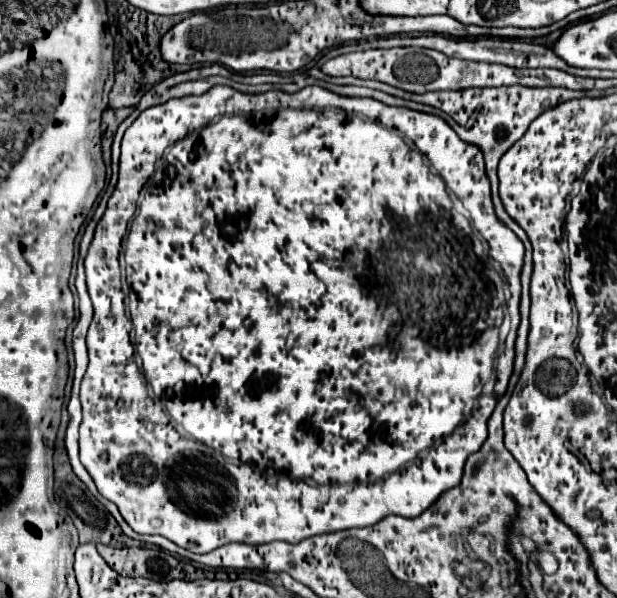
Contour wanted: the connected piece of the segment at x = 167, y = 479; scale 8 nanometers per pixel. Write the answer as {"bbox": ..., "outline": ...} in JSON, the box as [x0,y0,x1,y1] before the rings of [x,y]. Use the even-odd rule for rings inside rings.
{"bbox":[79,86,525,554],"outline":[[[213,86],[213,88],[211,88],[211,90],[209,90],[209,92],[205,92],[205,94],[201,94],[201,96],[183,96],[183,98],[173,98],[173,100],[169,100],[169,102],[165,102],[165,104],[157,104],[157,106],[151,106],[151,108],[149,108],[149,110],[143,110],[143,112],[141,112],[141,116],[139,116],[139,118],[137,118],[137,120],[135,120],[135,122],[133,122],[133,124],[131,124],[131,126],[129,126],[129,128],[127,128],[127,132],[125,132],[125,136],[123,136],[123,142],[121,142],[121,164],[119,164],[119,182],[117,182],[117,186],[115,186],[115,192],[113,192],[113,194],[111,194],[111,198],[109,198],[109,204],[107,204],[107,210],[105,210],[105,214],[103,214],[103,218],[101,218],[101,220],[99,220],[99,224],[97,224],[97,228],[95,228],[95,236],[93,236],[93,242],[91,242],[91,246],[89,246],[89,252],[87,252],[87,258],[85,258],[85,272],[87,272],[87,288],[89,288],[89,296],[91,296],[91,300],[93,300],[93,308],[95,308],[95,316],[93,316],[93,322],[91,322],[91,332],[89,332],[89,334],[87,334],[87,348],[89,348],[89,368],[87,368],[87,372],[85,372],[85,378],[83,378],[83,382],[81,382],[81,406],[83,406],[83,422],[81,422],[81,438],[79,438],[79,446],[81,446],[81,462],[83,462],[83,466],[85,466],[85,468],[87,468],[87,472],[89,472],[89,474],[91,474],[91,478],[93,478],[93,482],[95,482],[95,484],[97,484],[97,490],[99,490],[99,494],[101,494],[101,496],[105,496],[105,498],[107,498],[107,500],[111,500],[111,502],[113,502],[113,504],[117,504],[117,508],[119,508],[119,512],[121,512],[121,516],[123,516],[123,518],[125,518],[125,522],[127,522],[127,524],[129,524],[129,526],[131,526],[131,528],[133,528],[133,530],[135,530],[135,532],[137,532],[137,534],[159,534],[159,536],[165,536],[165,538],[169,538],[169,540],[171,540],[171,542],[175,542],[175,544],[177,544],[177,546],[181,546],[181,548],[187,548],[187,550],[191,550],[191,552],[197,552],[197,554],[205,554],[205,552],[211,552],[211,550],[215,550],[215,548],[219,548],[219,546],[223,546],[223,544],[229,544],[229,542],[245,542],[245,544],[265,544],[265,542],[273,542],[273,540],[283,540],[283,542],[293,542],[293,544],[295,544],[295,542],[301,542],[301,540],[305,540],[305,538],[311,538],[311,536],[317,536],[317,534],[329,534],[329,532],[339,532],[339,530],[349,530],[349,528],[365,528],[365,526],[371,526],[371,524],[375,524],[375,522],[379,522],[379,520],[381,520],[381,518],[385,518],[385,516],[389,516],[389,514],[397,514],[397,516],[405,516],[405,518],[409,518],[409,516],[419,516],[419,514],[421,514],[421,512],[423,512],[423,510],[427,510],[427,508],[429,508],[429,506],[431,506],[431,504],[433,504],[433,502],[435,502],[435,500],[437,500],[437,498],[439,498],[439,496],[441,496],[441,492],[445,492],[445,490],[451,490],[451,488],[455,488],[455,486],[457,486],[457,484],[459,484],[459,482],[461,482],[461,474],[463,474],[463,464],[465,464],[465,460],[467,460],[467,458],[469,458],[469,456],[471,456],[471,454],[473,454],[473,452],[477,452],[477,450],[479,450],[479,448],[481,448],[481,444],[483,444],[483,442],[485,442],[485,438],[487,438],[487,420],[489,420],[489,416],[491,416],[491,412],[493,412],[493,408],[495,408],[495,404],[497,404],[497,398],[499,398],[499,396],[501,396],[501,394],[505,394],[505,390],[507,390],[507,382],[509,382],[509,376],[511,376],[511,374],[513,374],[513,362],[515,362],[515,338],[517,338],[517,328],[519,328],[519,322],[521,322],[521,314],[519,314],[519,298],[521,298],[521,282],[519,282],[519,272],[521,272],[521,266],[523,266],[523,252],[525,252],[525,248],[523,248],[523,242],[521,242],[521,240],[519,240],[519,238],[517,238],[517,236],[515,236],[515,232],[513,232],[513,230],[509,230],[509,228],[507,228],[507,226],[505,226],[505,224],[503,224],[503,222],[499,222],[499,220],[497,220],[497,216],[495,216],[495,208],[493,208],[493,202],[491,202],[491,184],[489,184],[489,178],[487,178],[487,174],[485,174],[485,164],[483,164],[483,158],[481,158],[481,150],[477,150],[477,148],[475,148],[475,146],[471,146],[471,144],[467,144],[467,142],[463,142],[463,140],[461,140],[461,138],[459,138],[459,136],[457,136],[457,134],[455,134],[455,132],[453,132],[453,130],[451,130],[451,126],[449,126],[449,124],[447,124],[447,122],[445,122],[445,120],[443,120],[443,118],[439,118],[439,116],[435,116],[435,114],[425,114],[425,112],[417,112],[417,110],[409,110],[409,108],[393,108],[393,106],[387,106],[387,104],[383,104],[383,102],[379,102],[379,100],[375,100],[375,98],[347,98],[347,96],[339,96],[339,94],[333,94],[333,92],[329,92],[329,90],[327,90],[327,89],[325,89],[325,88],[322,88],[322,87],[321,87],[321,86],[307,86],[307,87],[305,87],[305,88],[304,88],[304,89],[302,89],[302,90],[301,90],[301,92],[295,92],[295,94],[287,94],[287,92],[277,92],[277,90],[271,90],[271,92],[265,92],[265,94],[241,94],[241,92],[237,92],[237,90],[233,90],[233,88],[229,88],[229,86]],[[387,126],[389,126],[389,128],[397,128],[397,130],[401,130],[401,132],[403,132],[403,134],[405,134],[405,136],[407,136],[407,138],[409,138],[409,140],[411,140],[411,142],[413,142],[413,144],[415,144],[415,146],[417,146],[417,150],[419,150],[419,152],[421,152],[421,154],[417,154],[417,150],[415,150],[415,148],[411,148],[411,146],[409,146],[409,144],[405,144],[405,140],[403,140],[403,138],[401,138],[401,136],[399,136],[399,134],[397,134],[397,130],[389,130],[389,128],[387,128]],[[163,154],[165,154],[165,158],[163,158],[163,164],[159,164],[159,166],[155,166],[155,164],[157,164],[157,160],[159,160],[159,158],[161,158],[161,156],[163,156]],[[423,154],[425,154],[425,156],[427,156],[427,158],[429,158],[429,162],[431,162],[431,164],[433,164],[433,166],[435,166],[435,170],[437,170],[437,172],[439,172],[439,174],[441,174],[441,176],[439,176],[439,174],[431,174],[431,168],[429,168],[429,164],[427,164],[427,162],[425,162],[425,156],[423,156]],[[445,184],[447,184],[447,190],[449,190],[449,192],[453,192],[453,194],[455,194],[455,196],[457,196],[457,198],[459,198],[459,200],[461,200],[461,202],[463,202],[463,206],[465,206],[465,208],[467,208],[467,210],[469,210],[469,214],[471,214],[471,220],[473,220],[473,224],[475,224],[475,226],[477,226],[477,230],[479,230],[479,232],[481,232],[481,236],[483,236],[483,238],[485,238],[485,240],[487,240],[487,242],[489,242],[489,248],[491,248],[491,258],[495,258],[495,260],[497,260],[497,262],[501,262],[501,268],[503,268],[503,272],[505,272],[505,276],[507,276],[507,284],[509,284],[509,292],[511,292],[511,298],[509,298],[509,302],[507,302],[507,306],[509,306],[509,314],[511,314],[511,332],[509,332],[509,336],[507,336],[507,340],[505,340],[505,348],[503,348],[503,350],[501,350],[501,354],[499,354],[499,326],[501,326],[501,322],[503,322],[503,308],[505,308],[505,296],[503,296],[503,280],[501,280],[501,276],[499,276],[499,274],[497,274],[497,270],[495,270],[495,268],[493,268],[493,266],[491,266],[491,264],[489,264],[489,258],[487,258],[487,256],[481,256],[481,252],[475,252],[475,242],[473,242],[473,238],[471,238],[471,234],[469,234],[469,232],[463,232],[463,230],[461,230],[461,228],[459,228],[459,226],[457,226],[457,224],[455,224],[455,222],[453,222],[453,200],[451,200],[451,196],[449,196],[449,192],[447,192],[447,190],[445,190]],[[121,242],[123,242],[123,244],[125,244],[125,246],[123,246],[123,248],[125,248],[125,264],[127,264],[127,266],[125,266],[125,268],[127,268],[127,282],[129,282],[129,286],[131,286],[131,291],[130,291],[130,293],[129,293],[129,294],[128,294],[128,301],[130,301],[130,303],[129,303],[129,307],[128,307],[128,308],[129,308],[129,312],[130,312],[130,316],[131,316],[131,322],[133,322],[133,328],[134,328],[134,330],[135,330],[135,350],[136,350],[136,354],[139,354],[139,358],[141,358],[141,362],[143,362],[143,370],[141,370],[141,368],[137,368],[137,364],[135,364],[135,358],[131,358],[131,352],[135,352],[135,350],[133,350],[133,342],[131,342],[131,338],[129,338],[129,330],[131,330],[131,322],[129,322],[129,318],[127,318],[127,316],[125,316],[125,304],[123,304],[123,298],[125,298],[125,296],[123,296],[123,292],[121,292],[121,282],[119,282],[119,252],[121,252]],[[471,260],[479,260],[479,272],[477,272],[477,270],[475,270],[475,268],[471,268],[471,266],[469,266],[469,264],[467,264],[467,262],[471,262]],[[497,292],[499,292],[499,296],[501,296],[501,302],[499,302],[499,310],[493,310],[493,294],[497,294]],[[477,300],[481,300],[481,306],[483,306],[483,304],[485,304],[485,302],[487,302],[487,304],[485,304],[485,306],[491,306],[491,308],[489,308],[489,310],[479,310],[479,308],[481,308],[481,306],[479,306],[479,302],[477,302]],[[497,354],[499,354],[499,366],[497,366],[497,384],[495,384],[495,392],[493,392],[493,394],[491,394],[491,396],[487,396],[487,394],[483,394],[483,382],[489,382],[489,378],[491,378],[491,374],[493,374],[493,370],[495,370],[495,362],[497,362]]]}

